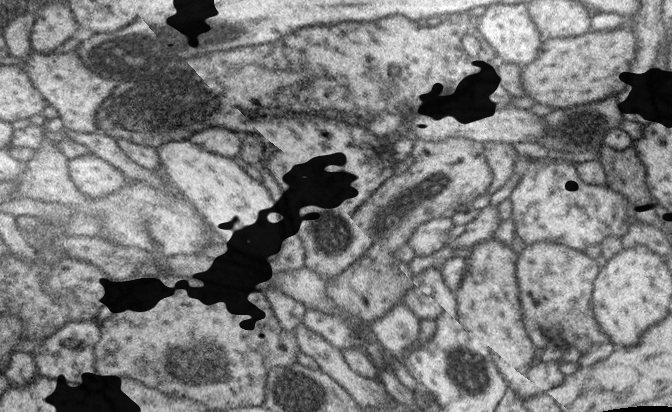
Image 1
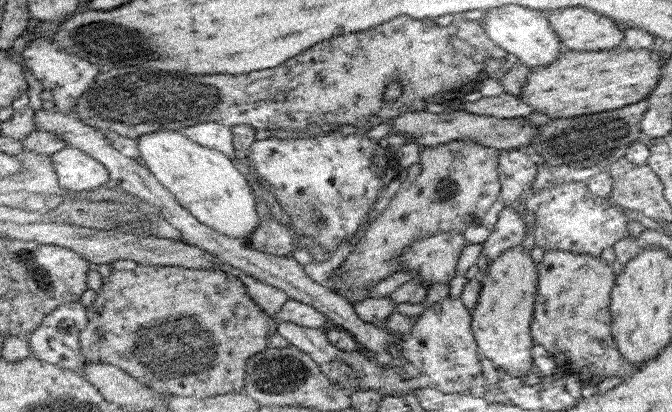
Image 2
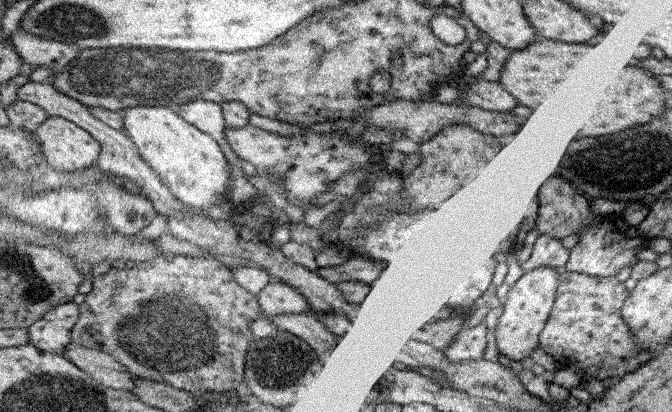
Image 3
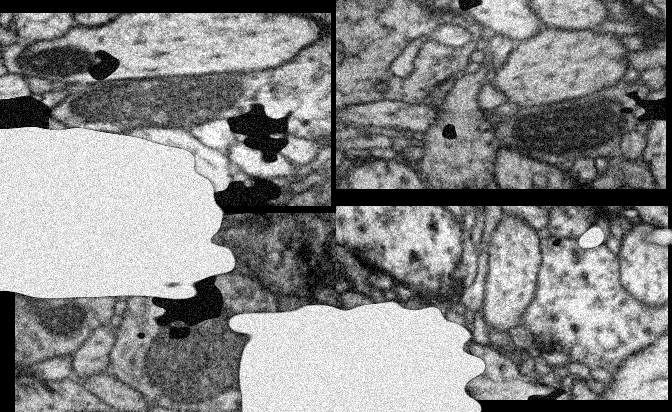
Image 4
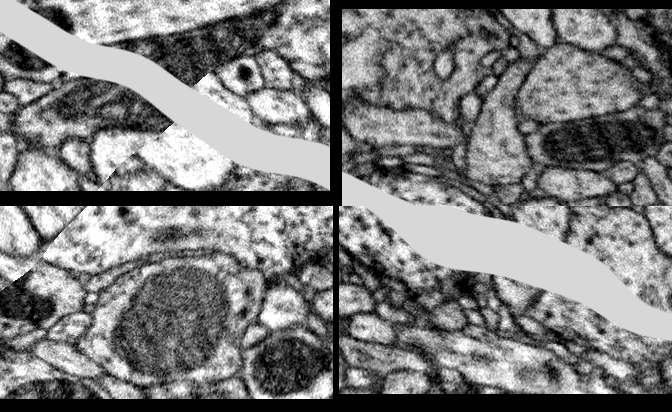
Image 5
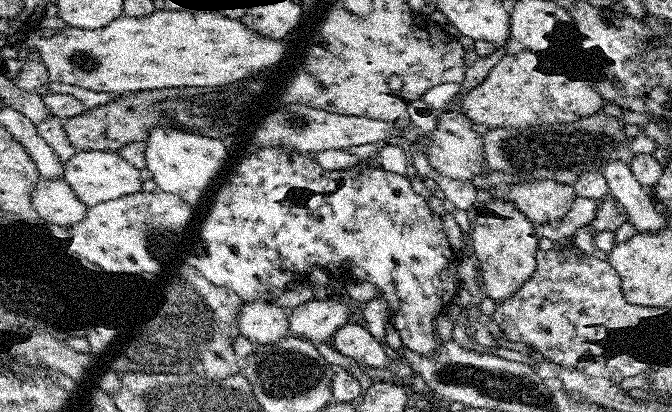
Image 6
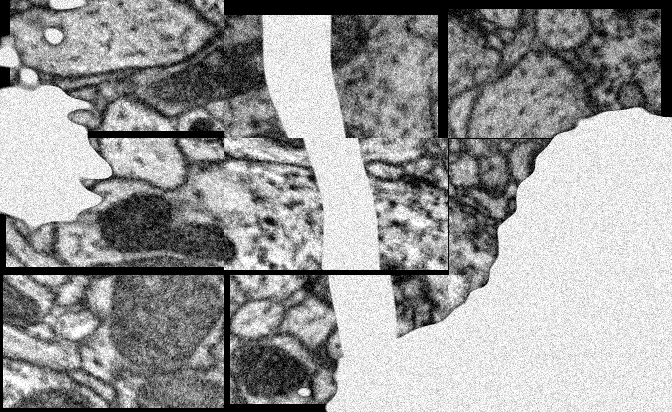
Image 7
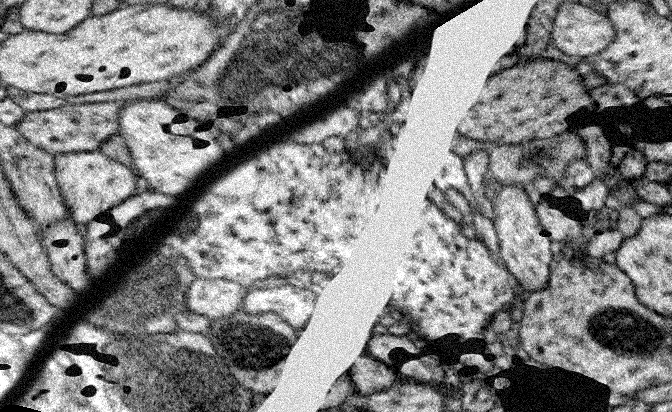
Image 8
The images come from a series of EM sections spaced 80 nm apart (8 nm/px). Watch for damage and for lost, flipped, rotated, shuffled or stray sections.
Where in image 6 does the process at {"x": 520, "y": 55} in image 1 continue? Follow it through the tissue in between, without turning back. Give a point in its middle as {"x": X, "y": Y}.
{"x": 475, "y": 14}

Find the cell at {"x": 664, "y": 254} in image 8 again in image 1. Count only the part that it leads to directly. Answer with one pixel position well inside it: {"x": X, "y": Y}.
{"x": 633, "y": 294}

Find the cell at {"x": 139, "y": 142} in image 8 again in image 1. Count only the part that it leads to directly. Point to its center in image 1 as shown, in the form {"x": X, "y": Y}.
{"x": 242, "y": 212}

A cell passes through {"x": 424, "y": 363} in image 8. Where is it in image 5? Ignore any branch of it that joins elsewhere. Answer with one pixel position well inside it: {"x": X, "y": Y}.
{"x": 373, "y": 327}

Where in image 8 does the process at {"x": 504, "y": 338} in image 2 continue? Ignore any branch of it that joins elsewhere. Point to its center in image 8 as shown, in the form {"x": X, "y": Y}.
{"x": 525, "y": 251}

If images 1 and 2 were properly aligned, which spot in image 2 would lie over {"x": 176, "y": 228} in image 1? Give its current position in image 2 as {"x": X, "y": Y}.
{"x": 154, "y": 213}

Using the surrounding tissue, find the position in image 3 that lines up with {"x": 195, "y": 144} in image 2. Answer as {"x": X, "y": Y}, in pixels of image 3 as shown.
{"x": 183, "y": 122}

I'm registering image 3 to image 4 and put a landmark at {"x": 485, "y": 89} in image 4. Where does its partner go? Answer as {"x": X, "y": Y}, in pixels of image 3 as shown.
{"x": 485, "y": 93}

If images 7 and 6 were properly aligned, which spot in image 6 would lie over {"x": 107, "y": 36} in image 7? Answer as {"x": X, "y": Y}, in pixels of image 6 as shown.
{"x": 137, "y": 58}

